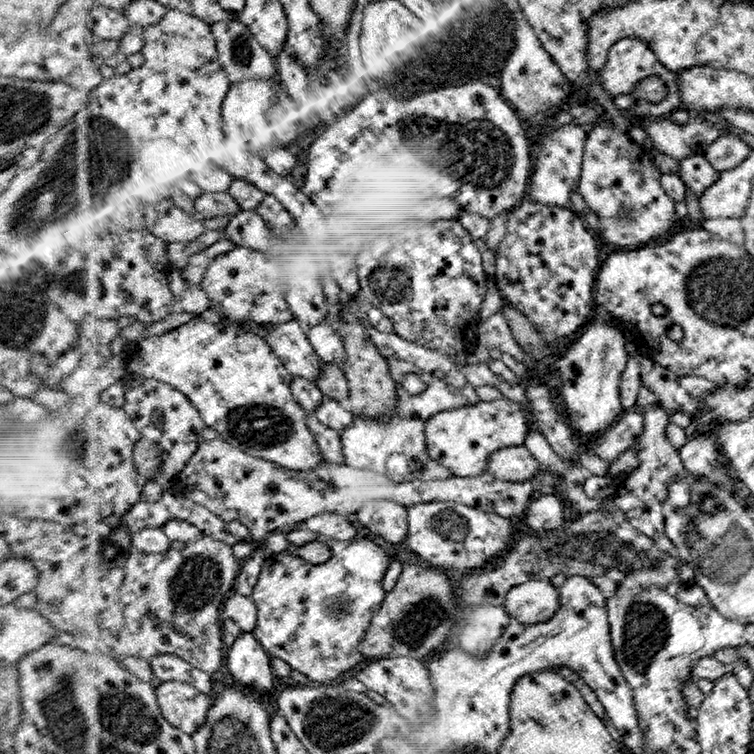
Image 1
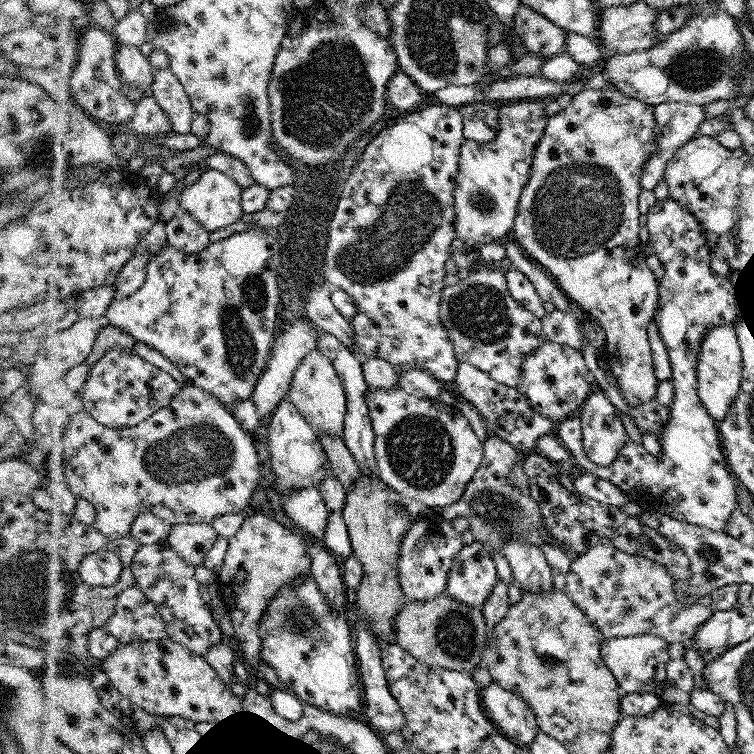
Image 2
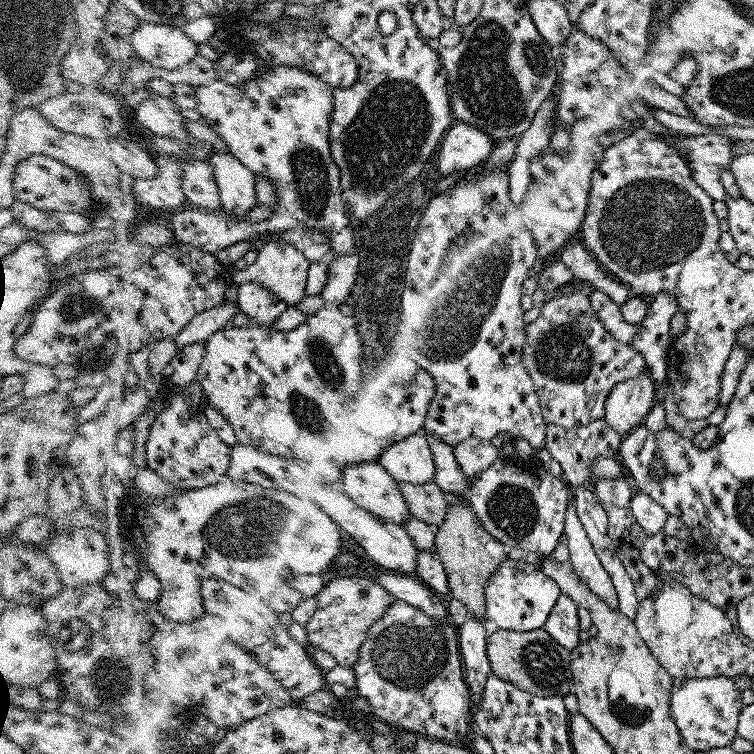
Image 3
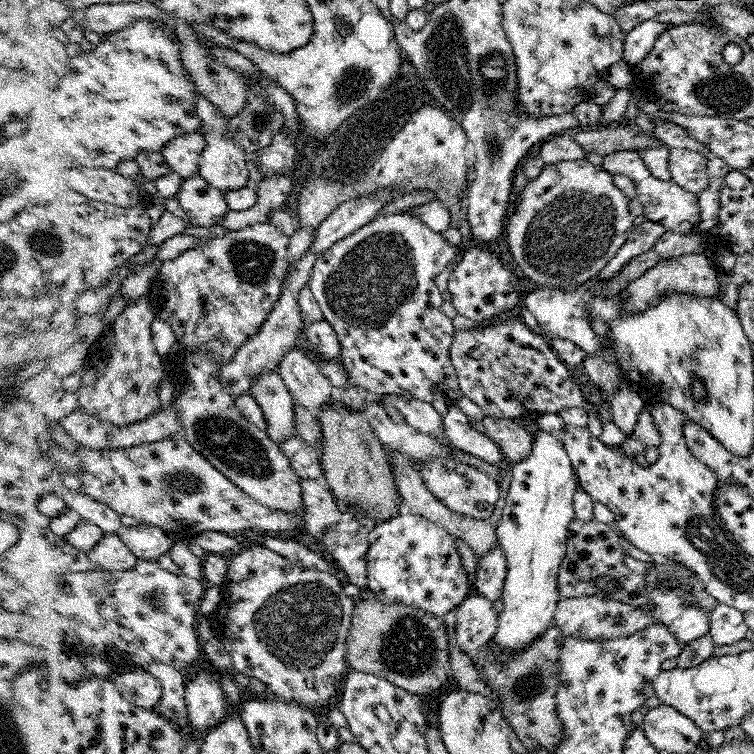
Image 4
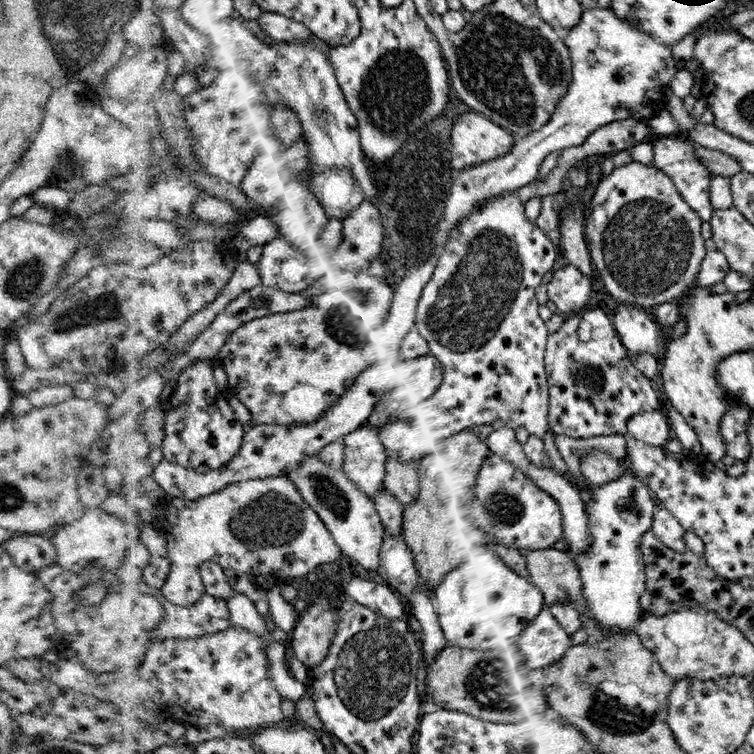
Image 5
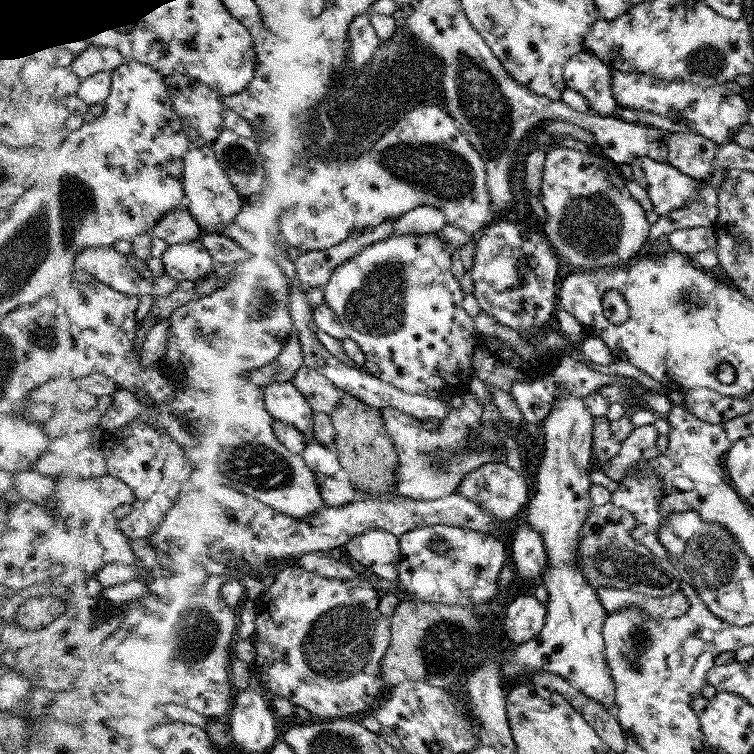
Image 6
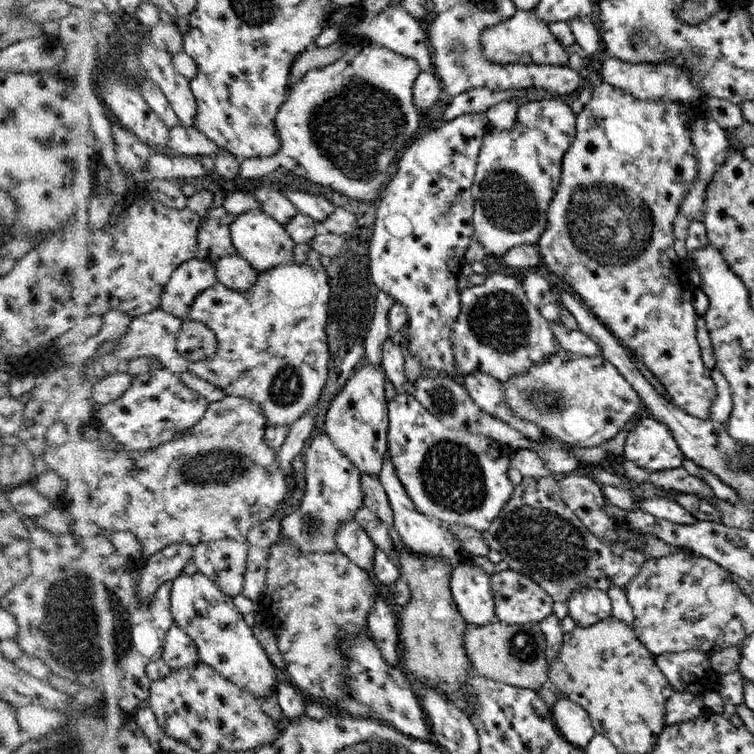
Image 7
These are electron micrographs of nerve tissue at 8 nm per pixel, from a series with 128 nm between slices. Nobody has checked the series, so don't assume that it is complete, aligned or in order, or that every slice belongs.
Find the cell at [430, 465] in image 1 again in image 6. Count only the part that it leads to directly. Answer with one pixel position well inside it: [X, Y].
[419, 477]

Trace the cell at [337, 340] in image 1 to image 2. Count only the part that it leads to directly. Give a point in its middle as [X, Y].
[320, 395]

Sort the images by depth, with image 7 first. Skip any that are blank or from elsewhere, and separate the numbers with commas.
7, 2, 3, 5, 4, 6, 1

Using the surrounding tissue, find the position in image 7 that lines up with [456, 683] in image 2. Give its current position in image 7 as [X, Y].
[517, 696]

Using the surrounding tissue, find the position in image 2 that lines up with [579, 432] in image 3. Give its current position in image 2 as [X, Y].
[507, 394]

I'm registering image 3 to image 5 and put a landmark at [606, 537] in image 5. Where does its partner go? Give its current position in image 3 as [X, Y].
[598, 524]

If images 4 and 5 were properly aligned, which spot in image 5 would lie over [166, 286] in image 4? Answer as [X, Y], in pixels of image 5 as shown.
[236, 346]

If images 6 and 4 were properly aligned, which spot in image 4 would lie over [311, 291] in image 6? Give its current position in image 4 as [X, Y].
[297, 259]

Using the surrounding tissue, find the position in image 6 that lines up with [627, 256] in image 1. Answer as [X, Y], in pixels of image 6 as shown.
[596, 266]

